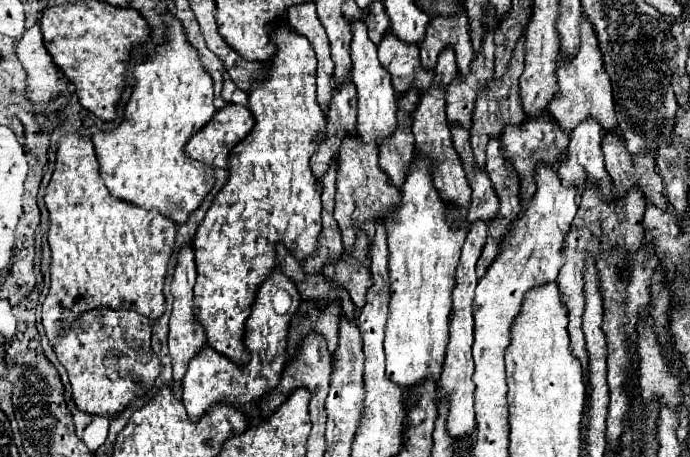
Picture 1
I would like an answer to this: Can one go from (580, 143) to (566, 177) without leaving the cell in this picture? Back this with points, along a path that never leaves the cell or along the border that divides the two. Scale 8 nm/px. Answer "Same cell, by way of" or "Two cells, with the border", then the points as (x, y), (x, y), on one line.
Same cell, by way of (573, 156)

